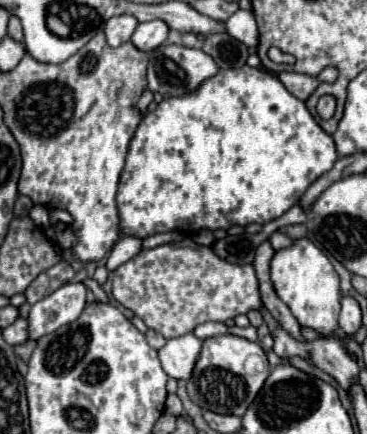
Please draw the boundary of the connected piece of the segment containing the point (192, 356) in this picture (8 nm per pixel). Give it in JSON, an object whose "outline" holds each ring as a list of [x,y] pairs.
{"outline":[[[192,331],[182,337],[168,339],[166,345],[158,349],[162,369],[168,373],[168,377],[188,381],[190,369],[194,369],[194,361],[198,359],[200,347],[202,347],[202,341]]]}

